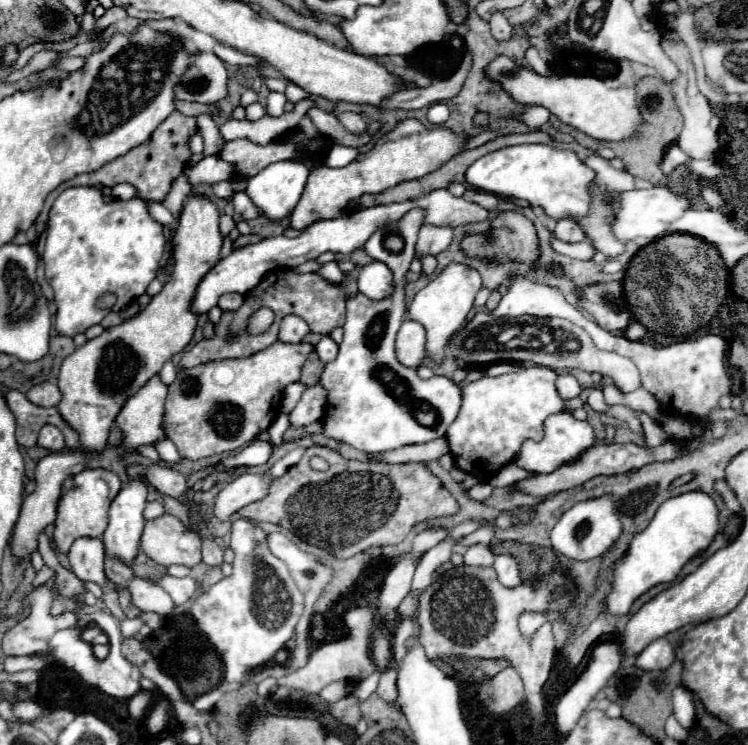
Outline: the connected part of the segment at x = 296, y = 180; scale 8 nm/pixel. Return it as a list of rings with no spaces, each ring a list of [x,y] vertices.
[[[301,161],[271,163],[263,171],[259,171],[255,177],[249,179],[245,193],[249,195],[249,199],[253,201],[253,205],[259,211],[259,215],[265,217],[267,223],[281,223],[295,209],[295,205],[305,189],[305,181],[309,177],[309,171],[311,169]]]

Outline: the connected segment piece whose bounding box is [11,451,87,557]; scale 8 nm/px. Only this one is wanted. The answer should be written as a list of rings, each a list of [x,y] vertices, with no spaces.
[[[65,451],[67,455],[45,455],[35,469],[35,491],[31,495],[27,495],[23,499],[23,507],[21,507],[21,515],[19,521],[15,525],[13,531],[13,541],[11,541],[11,551],[15,557],[31,557],[37,551],[37,537],[45,531],[47,525],[51,525],[55,521],[55,513],[57,513],[57,501],[59,501],[59,491],[61,491],[61,483],[67,475],[79,473],[85,469],[85,455],[81,451]]]

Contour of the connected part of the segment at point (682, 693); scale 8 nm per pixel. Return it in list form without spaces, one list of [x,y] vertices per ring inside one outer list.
[[[685,687],[673,689],[673,715],[685,729],[689,729],[695,723],[693,699],[691,699],[691,693]]]

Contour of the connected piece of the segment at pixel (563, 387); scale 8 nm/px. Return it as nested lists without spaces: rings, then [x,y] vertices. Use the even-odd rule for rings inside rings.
[[[559,375],[557,391],[563,399],[573,399],[573,397],[581,395],[581,385],[573,375]]]

